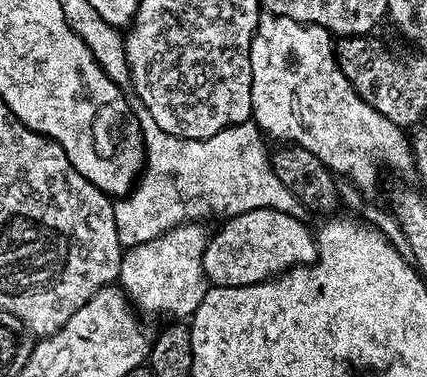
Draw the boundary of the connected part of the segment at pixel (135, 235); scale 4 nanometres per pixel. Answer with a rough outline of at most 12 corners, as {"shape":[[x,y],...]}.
{"shape":[[136,111],[121,248],[215,215],[296,215],[255,122],[183,139]]}

